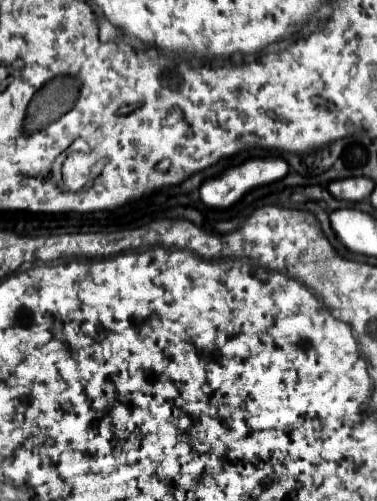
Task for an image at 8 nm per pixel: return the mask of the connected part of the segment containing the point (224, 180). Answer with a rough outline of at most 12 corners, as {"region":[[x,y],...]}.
{"region":[[253,158],[207,180],[207,208],[227,210],[285,176],[283,158]]}

